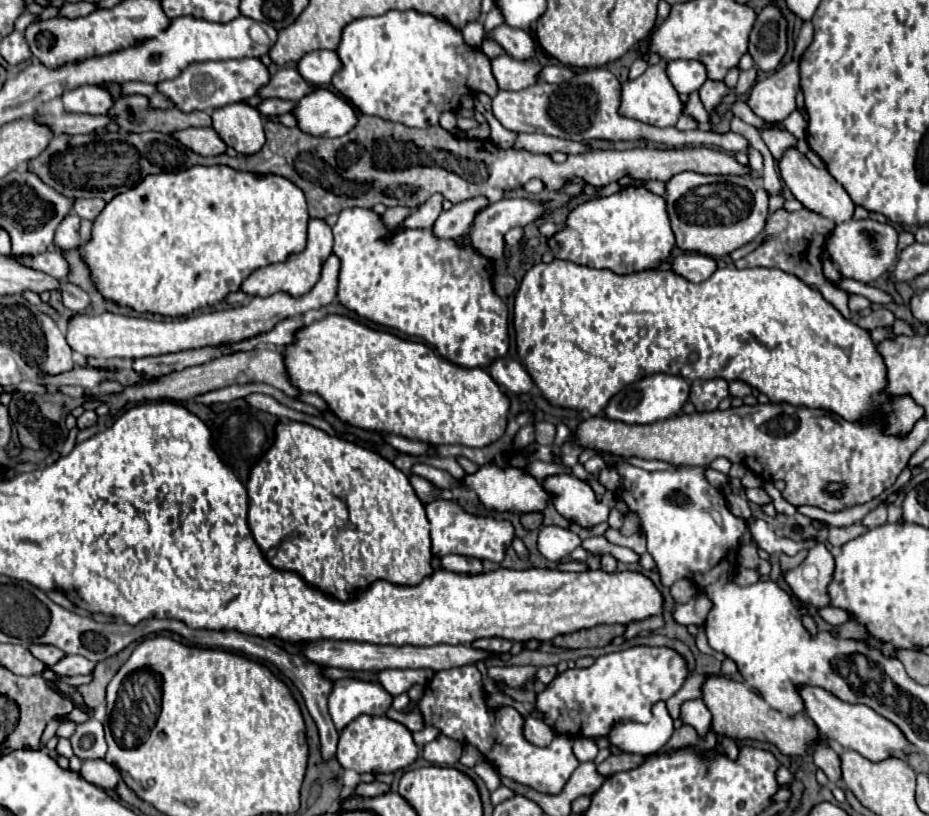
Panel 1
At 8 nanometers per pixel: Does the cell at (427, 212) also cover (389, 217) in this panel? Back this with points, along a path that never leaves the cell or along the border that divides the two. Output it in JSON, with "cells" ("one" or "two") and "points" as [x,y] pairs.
{"cells":"two","points":[[397,228],[397,226],[400,226],[415,211],[415,208]]}

